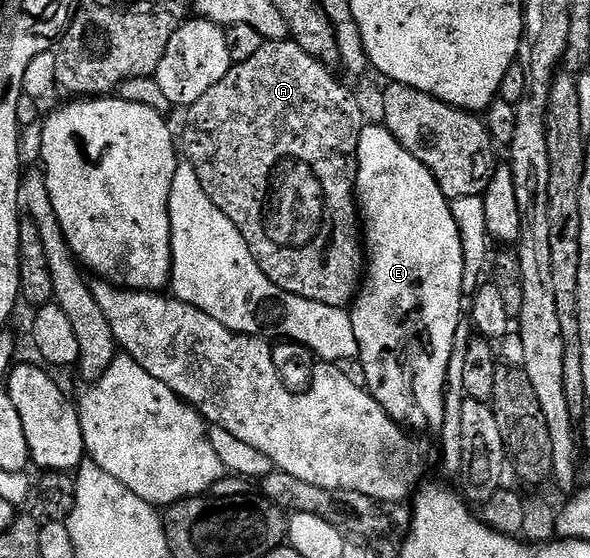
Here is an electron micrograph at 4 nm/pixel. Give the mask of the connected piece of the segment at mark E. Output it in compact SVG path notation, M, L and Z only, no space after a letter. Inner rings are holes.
M377 123L377 125L366 124L365 130L359 135L355 196L359 210L359 221L363 226L363 253L367 258L367 268L363 273L361 288L351 306L351 316L355 327L359 360L361 366L365 368L365 385L370 395L385 408L387 415L391 415L394 421L404 423L410 430L418 429L421 433L440 434L444 423L445 376L448 371L448 363L451 362L456 328L463 324L461 300L466 300L467 297L463 287L465 263L463 261L463 239L459 233L459 223L455 221L450 198L443 195L443 191L432 171L423 163L419 163L419 159L415 159L415 155L411 155L411 151L404 149L399 143L399 139L395 139L395 135L391 135L389 130L381 123Z

